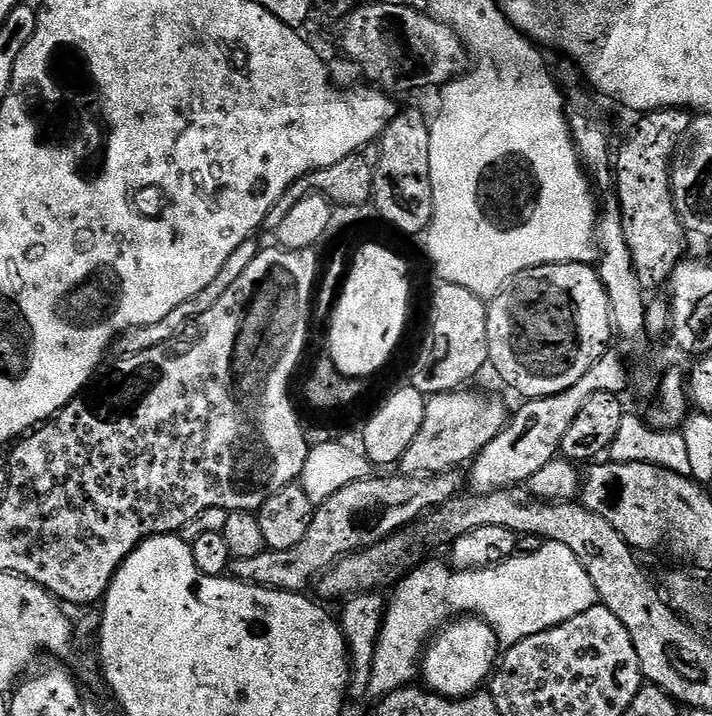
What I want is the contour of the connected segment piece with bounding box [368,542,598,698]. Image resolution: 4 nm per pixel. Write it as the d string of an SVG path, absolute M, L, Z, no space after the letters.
M551 542L541 545L529 556L511 556L494 568L457 570L447 563L412 568L395 585L397 588L392 597L387 597L370 670L368 696L389 696L394 690L411 685L415 676L417 679L418 665L428 641L453 618L475 614L492 627L501 645L511 646L522 642L522 638L530 638L530 634L542 634L542 630L550 630L596 605L594 582L590 582L590 574L586 574L574 550Z

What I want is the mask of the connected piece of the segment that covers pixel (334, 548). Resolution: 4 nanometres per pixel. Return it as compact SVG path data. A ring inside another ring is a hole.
M451 468L449 472L399 475L369 474L362 480L344 484L342 490L330 494L330 498L315 505L310 530L306 530L298 546L290 546L290 550L265 550L262 554L254 554L254 558L232 560L231 579L279 592L303 593L308 583L309 587L337 560L415 525L433 508L441 508L466 484L465 473L460 468Z

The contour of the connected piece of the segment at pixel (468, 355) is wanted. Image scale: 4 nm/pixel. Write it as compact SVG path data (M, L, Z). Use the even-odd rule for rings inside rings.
M441 283L432 296L428 333L412 364L409 385L427 398L463 389L483 368L489 367L489 340L486 334L488 309L485 301L462 286Z

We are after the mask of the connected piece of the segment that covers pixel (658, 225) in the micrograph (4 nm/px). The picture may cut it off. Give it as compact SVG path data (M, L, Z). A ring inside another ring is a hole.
M659 108L653 112L645 112L639 117L636 129L629 134L621 146L620 152L614 156L614 192L615 199L620 202L620 213L624 223L626 242L630 246L632 265L636 268L636 276L641 285L660 284L671 281L672 271L685 259L684 223L678 218L678 210L674 206L672 193L672 160L676 150L684 139L686 130L690 130L694 119L691 111L682 108Z

